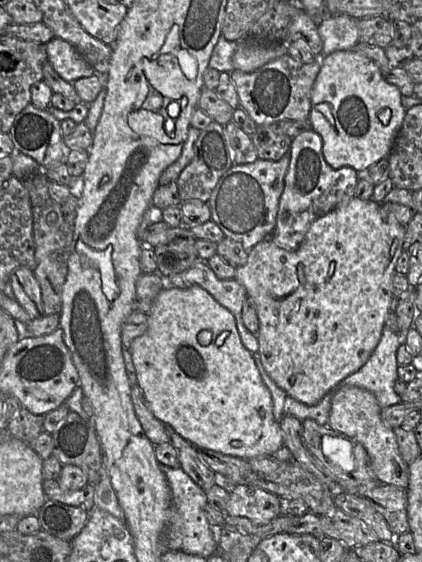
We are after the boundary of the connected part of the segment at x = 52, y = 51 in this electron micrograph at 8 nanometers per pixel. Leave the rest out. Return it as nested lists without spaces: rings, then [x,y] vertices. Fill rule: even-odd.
[[[54,37],[45,45],[48,60],[64,80],[73,83],[95,74],[94,68],[68,41]]]

